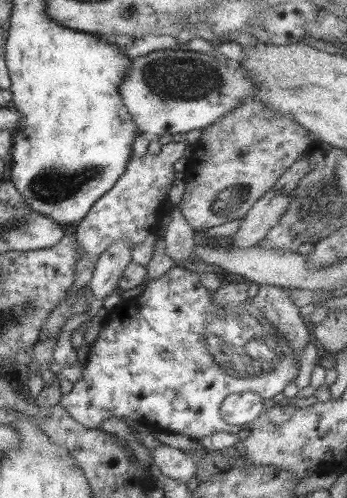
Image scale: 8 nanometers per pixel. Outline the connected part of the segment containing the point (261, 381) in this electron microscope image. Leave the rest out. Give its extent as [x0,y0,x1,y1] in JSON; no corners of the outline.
[59,266,298,440]

